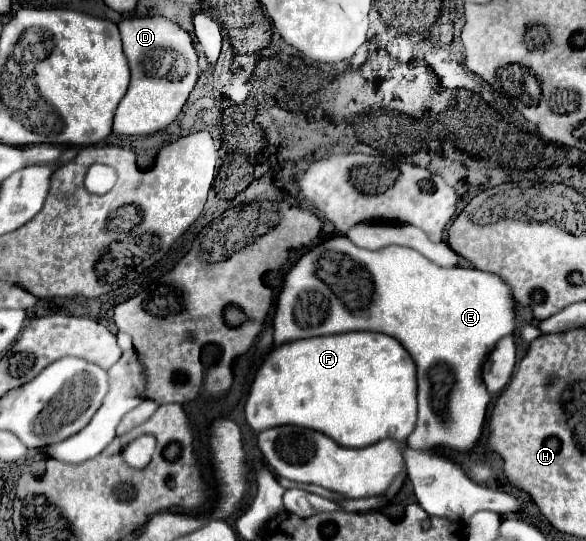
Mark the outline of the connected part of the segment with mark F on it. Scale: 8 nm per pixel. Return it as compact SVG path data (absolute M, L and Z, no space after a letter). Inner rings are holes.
M351 331L275 345L263 357L253 377L245 401L245 417L255 433L279 425L299 425L327 433L343 447L367 447L387 437L405 441L417 421L415 365L399 341L371 331Z

